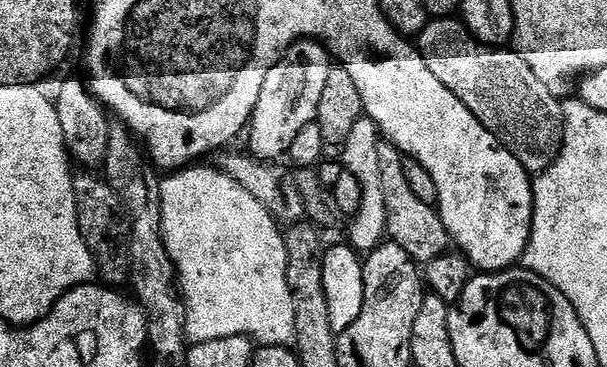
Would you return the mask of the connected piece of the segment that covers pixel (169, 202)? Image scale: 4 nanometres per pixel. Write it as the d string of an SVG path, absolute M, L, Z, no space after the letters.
M189 166L187 168L181 168L179 170L173 171L165 180L161 179L159 181L158 187L160 190L160 231L164 238L165 250L172 260L172 264L176 268L176 274L178 277L178 291L182 297L182 303L184 306L184 335L187 337L192 344L201 344L202 342L210 342L211 340L217 340L218 338L230 338L231 336L246 336L249 340L255 342L260 346L267 346L269 344L283 344L285 346L291 345L296 339L296 331L294 330L294 298L290 294L290 286L288 285L288 279L286 278L286 266L288 265L288 251L284 245L284 236L282 235L282 228L271 213L265 209L250 192L247 192L234 180L232 177L228 177L224 171L216 166L211 166L211 168L196 168L200 166Z

